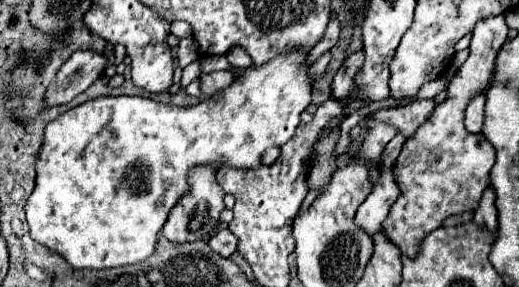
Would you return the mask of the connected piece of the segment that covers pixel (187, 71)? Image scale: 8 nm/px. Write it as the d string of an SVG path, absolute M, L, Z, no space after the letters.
M195 59L193 63L189 63L183 69L183 79L181 79L181 87L187 87L193 79L197 79L201 75L201 59Z

